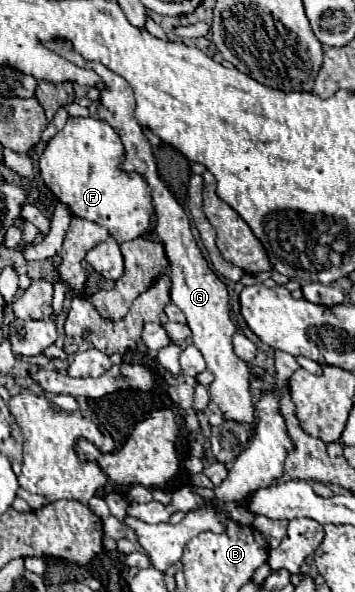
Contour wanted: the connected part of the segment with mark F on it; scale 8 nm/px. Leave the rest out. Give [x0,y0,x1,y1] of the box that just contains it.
[40,116,152,242]

